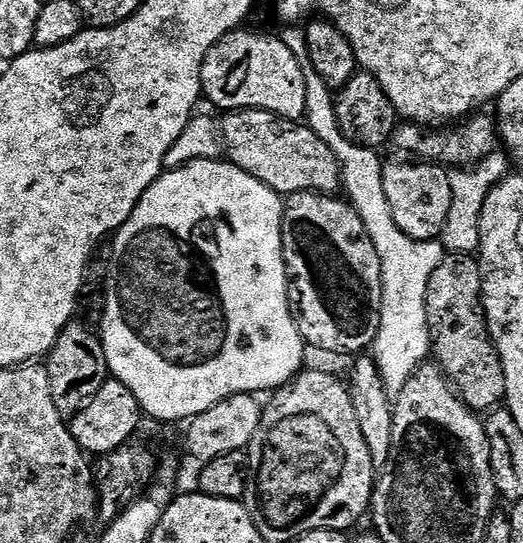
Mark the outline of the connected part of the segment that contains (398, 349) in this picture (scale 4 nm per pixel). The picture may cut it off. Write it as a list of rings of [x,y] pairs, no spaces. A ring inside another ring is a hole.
[[[310,65],[305,66],[305,83],[307,84],[307,104],[305,118],[307,125],[335,152],[337,162],[341,165],[341,184],[347,195],[349,205],[357,209],[357,215],[367,228],[367,236],[375,244],[381,261],[381,319],[379,332],[371,347],[371,357],[376,362],[382,383],[389,392],[403,389],[408,380],[430,357],[431,343],[429,325],[425,312],[427,284],[431,272],[439,268],[443,257],[440,241],[416,242],[403,232],[391,216],[391,204],[387,204],[387,192],[383,192],[382,155],[375,150],[357,146],[339,128],[334,91],[315,72]]]

